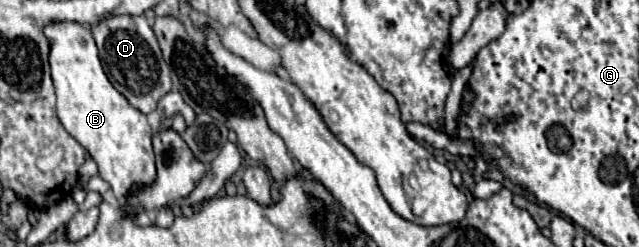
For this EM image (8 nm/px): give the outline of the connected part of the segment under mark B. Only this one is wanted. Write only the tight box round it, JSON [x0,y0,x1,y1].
[43,21,155,205]

